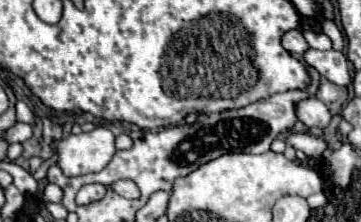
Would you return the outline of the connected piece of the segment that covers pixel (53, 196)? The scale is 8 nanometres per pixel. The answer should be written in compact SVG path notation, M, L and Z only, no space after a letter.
M48 183L44 188L42 199L48 202L61 202L63 190L57 184Z

